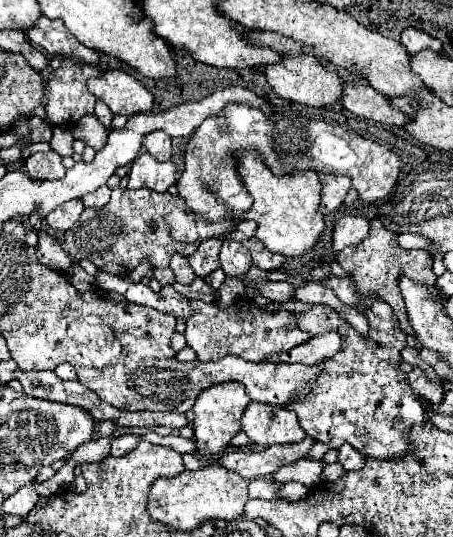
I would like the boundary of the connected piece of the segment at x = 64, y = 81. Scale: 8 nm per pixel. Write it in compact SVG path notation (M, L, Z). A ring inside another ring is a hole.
M65 60L61 68L53 70L51 80L45 86L47 118L53 124L71 126L81 116L93 114L97 98L87 90L87 80L101 74L99 66Z

